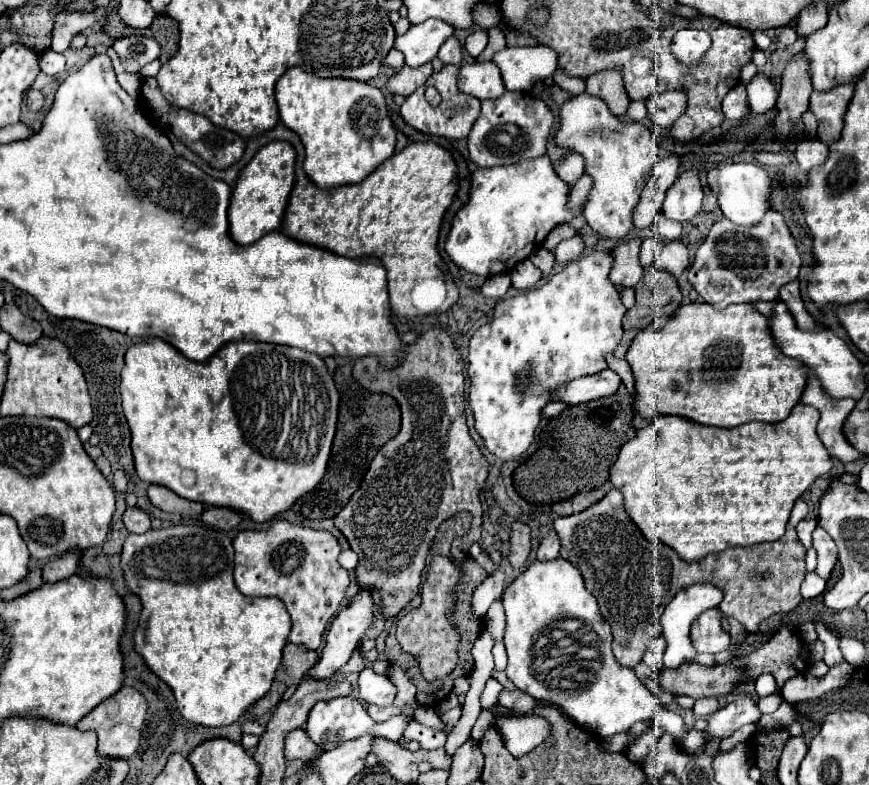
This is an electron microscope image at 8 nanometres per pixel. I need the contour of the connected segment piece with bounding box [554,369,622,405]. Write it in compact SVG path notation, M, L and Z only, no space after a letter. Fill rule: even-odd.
M604 369L604 371L596 373L596 375L574 379L572 383L560 387L554 393L554 397L558 401L578 405L578 403L586 403L586 401L594 401L594 399L612 395L614 391L618 391L620 383L622 383L620 375L612 373L612 369Z

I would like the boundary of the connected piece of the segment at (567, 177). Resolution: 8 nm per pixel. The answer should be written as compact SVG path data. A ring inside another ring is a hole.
M568 153L566 157L554 161L554 171L568 185L574 185L586 173L584 171L584 159L580 159L580 155L576 155L576 153Z

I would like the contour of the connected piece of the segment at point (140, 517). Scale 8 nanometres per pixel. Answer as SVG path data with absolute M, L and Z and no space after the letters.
M126 507L122 515L122 523L130 533L146 533L152 529L150 517L140 507Z

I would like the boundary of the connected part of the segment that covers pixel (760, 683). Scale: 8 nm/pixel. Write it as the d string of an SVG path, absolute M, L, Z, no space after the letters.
M764 673L764 675L760 675L760 677L756 679L756 693L758 693L760 697L770 695L770 693L774 693L774 691L776 691L776 679L772 679L772 675Z

